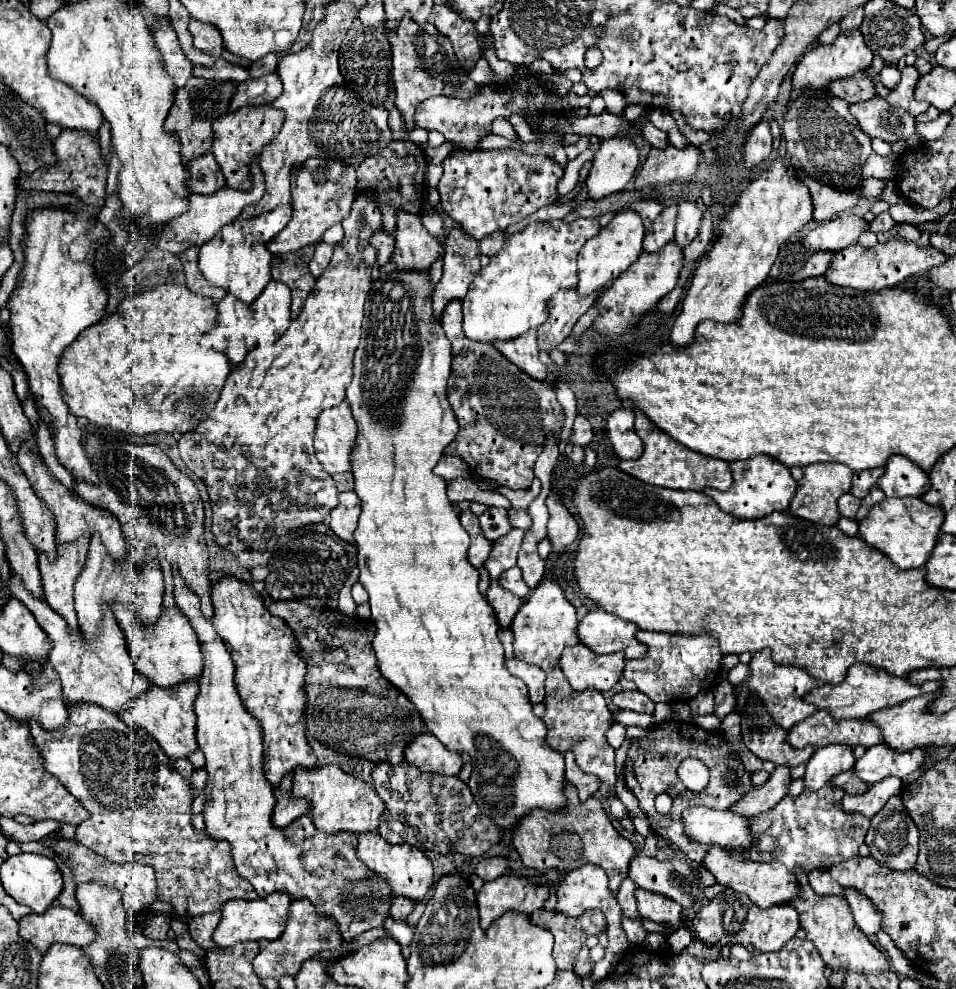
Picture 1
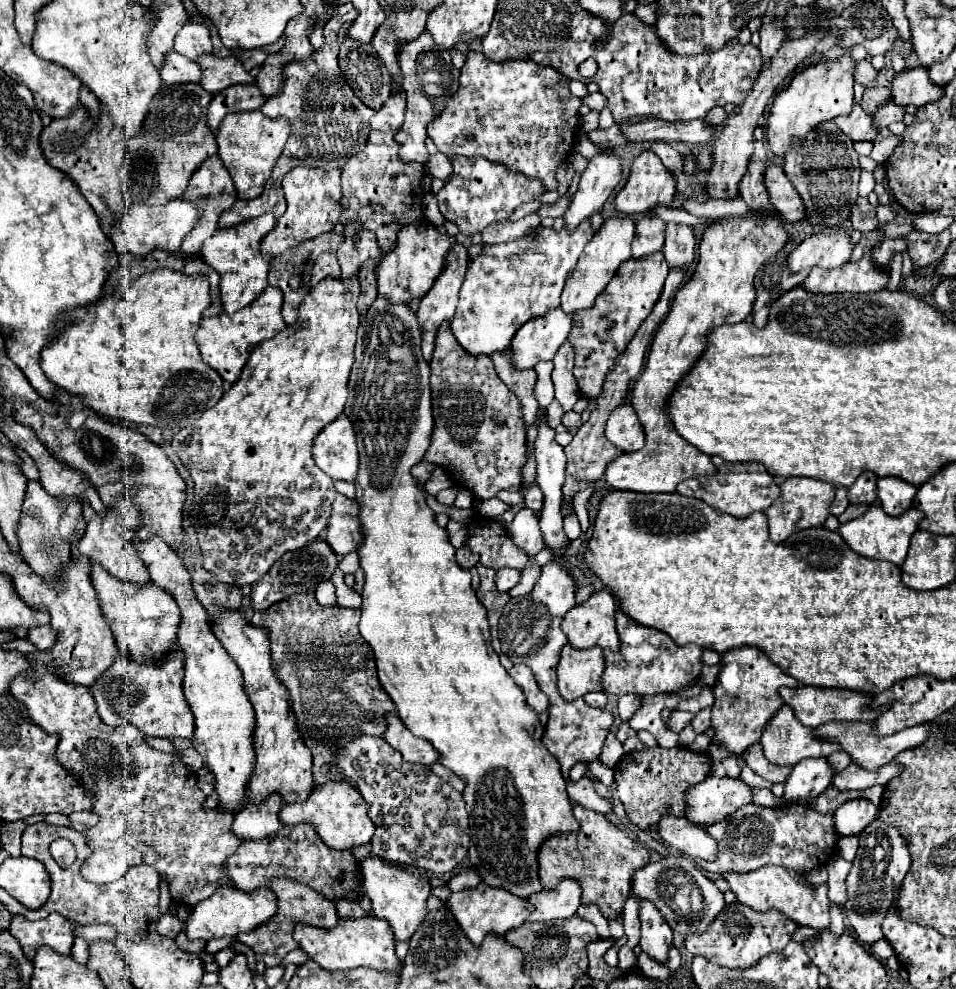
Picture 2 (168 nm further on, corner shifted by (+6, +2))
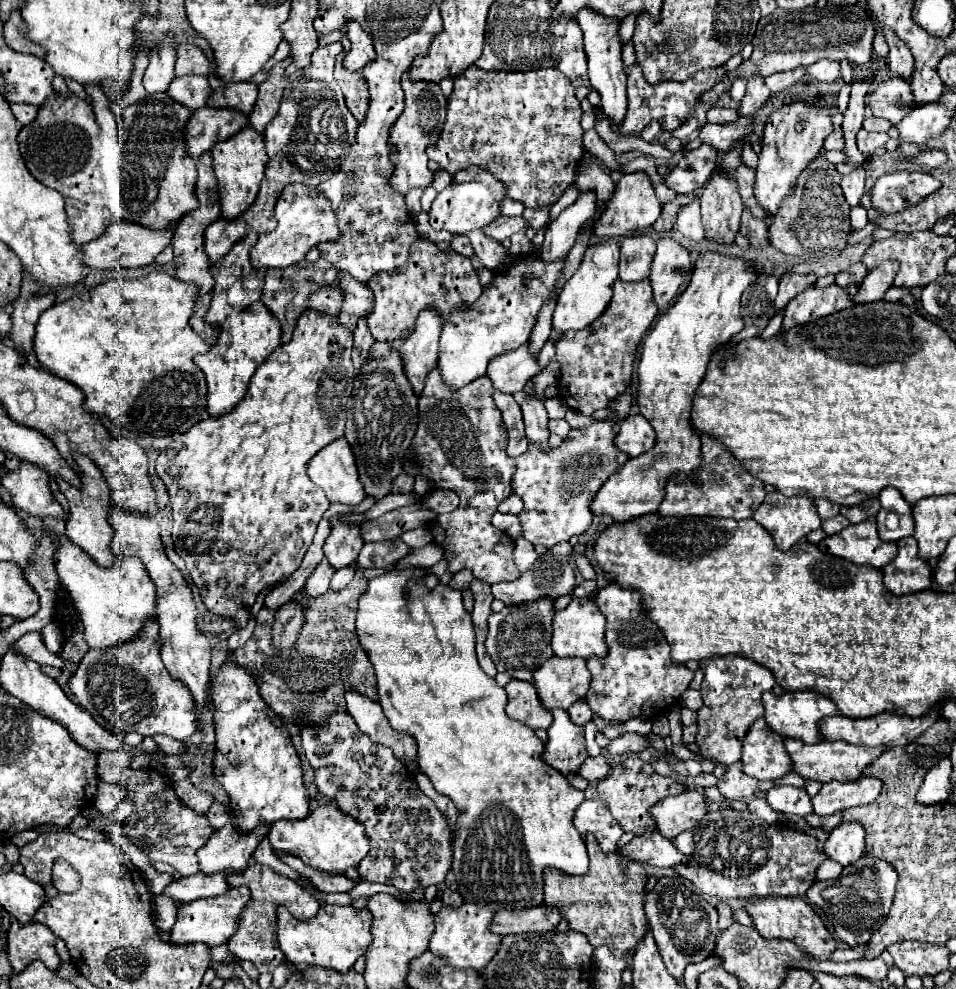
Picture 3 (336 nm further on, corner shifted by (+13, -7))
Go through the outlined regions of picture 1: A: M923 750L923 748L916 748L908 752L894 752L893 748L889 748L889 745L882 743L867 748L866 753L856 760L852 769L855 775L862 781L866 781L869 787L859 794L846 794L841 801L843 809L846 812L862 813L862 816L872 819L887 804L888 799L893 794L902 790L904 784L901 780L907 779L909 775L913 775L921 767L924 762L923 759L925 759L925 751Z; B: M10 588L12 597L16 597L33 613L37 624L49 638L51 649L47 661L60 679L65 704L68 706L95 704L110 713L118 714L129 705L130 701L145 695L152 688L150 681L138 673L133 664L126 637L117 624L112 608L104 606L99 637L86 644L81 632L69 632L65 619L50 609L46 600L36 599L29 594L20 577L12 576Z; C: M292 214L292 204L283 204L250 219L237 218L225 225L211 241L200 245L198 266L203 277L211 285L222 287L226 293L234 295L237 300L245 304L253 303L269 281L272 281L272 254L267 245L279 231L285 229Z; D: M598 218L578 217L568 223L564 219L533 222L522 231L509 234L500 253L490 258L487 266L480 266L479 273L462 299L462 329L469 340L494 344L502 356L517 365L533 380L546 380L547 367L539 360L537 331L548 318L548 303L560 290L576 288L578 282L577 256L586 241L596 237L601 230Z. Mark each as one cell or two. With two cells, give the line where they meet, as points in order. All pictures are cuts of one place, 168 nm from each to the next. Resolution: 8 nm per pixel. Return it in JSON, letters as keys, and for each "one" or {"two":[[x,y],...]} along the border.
{"A":{"two":[[901,779],[898,776],[887,775],[869,786]]},"B":"one","C":"one","D":{"two":[[535,329],[530,328],[512,339],[497,339],[494,343]]}}

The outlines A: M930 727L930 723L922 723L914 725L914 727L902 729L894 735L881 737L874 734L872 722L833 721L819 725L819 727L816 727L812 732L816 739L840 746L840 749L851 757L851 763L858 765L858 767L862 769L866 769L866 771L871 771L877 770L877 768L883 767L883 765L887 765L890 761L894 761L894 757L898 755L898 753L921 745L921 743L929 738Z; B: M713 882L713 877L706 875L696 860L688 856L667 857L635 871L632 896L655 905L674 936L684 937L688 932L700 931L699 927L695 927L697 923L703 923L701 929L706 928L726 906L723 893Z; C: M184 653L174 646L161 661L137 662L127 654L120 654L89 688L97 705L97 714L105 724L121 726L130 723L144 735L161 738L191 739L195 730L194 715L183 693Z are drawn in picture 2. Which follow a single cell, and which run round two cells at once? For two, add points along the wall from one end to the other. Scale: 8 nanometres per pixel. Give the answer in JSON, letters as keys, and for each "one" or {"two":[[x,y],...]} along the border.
{"A":"one","B":"one","C":"one"}

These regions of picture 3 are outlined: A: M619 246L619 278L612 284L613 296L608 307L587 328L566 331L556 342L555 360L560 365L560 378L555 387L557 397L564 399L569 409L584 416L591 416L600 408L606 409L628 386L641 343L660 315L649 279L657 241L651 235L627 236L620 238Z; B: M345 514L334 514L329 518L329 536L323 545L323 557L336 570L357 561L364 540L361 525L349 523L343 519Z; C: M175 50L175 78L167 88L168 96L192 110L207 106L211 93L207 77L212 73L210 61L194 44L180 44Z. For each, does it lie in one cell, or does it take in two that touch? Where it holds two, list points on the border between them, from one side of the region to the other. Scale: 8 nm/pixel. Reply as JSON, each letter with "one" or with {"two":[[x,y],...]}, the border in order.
{"A":{"two":[[648,277],[629,282],[619,278]]},"B":"one","C":{"two":[[175,76],[192,73],[203,74],[206,77]]}}

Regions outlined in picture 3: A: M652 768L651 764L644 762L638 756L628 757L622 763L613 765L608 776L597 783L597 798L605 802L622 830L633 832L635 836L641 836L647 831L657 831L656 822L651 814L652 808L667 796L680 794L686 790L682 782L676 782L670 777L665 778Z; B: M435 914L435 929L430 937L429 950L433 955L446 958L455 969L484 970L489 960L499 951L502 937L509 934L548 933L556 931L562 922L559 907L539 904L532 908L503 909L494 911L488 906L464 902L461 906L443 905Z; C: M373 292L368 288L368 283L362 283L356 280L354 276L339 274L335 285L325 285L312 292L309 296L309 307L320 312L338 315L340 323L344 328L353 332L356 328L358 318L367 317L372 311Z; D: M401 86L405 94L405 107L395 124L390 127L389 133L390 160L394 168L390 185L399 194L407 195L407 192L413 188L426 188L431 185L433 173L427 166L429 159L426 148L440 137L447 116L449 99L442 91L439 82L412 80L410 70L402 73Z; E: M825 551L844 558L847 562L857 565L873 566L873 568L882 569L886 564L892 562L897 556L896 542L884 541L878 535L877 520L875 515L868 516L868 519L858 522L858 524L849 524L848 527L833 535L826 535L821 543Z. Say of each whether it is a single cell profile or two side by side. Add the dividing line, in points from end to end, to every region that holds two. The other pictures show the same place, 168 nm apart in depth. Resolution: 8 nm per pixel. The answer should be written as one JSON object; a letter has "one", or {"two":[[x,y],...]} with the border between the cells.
{"A":"one","B":{"two":[[495,911],[490,928],[501,937]]},"C":{"two":[[336,284],[340,290],[341,297],[338,315]]},"D":"one","E":"one"}

